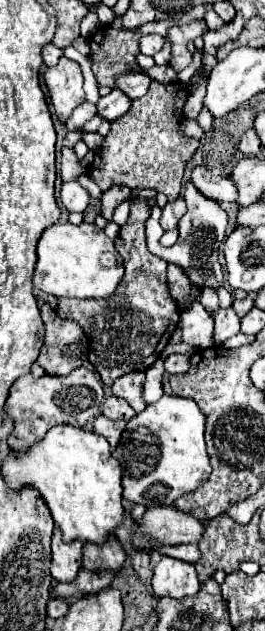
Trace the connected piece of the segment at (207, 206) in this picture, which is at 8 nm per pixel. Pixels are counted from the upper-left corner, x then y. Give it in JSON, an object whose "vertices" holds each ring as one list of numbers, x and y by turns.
{"vertices":[[188,183,186,187,186,205,188,211,186,215,180,219,178,225,178,243,172,245,170,249,160,247,160,243,156,243,156,219,154,215,146,221,146,239,148,239,148,249,166,259,168,263,174,263,178,267,182,267,182,271,188,275,188,279,192,283,200,283,204,287,212,287,212,289,220,289,224,287,224,265,220,261,220,245,226,237,226,227,228,227,228,213,218,205,218,201,210,201,208,197,202,197,202,193,198,193,198,189]]}

